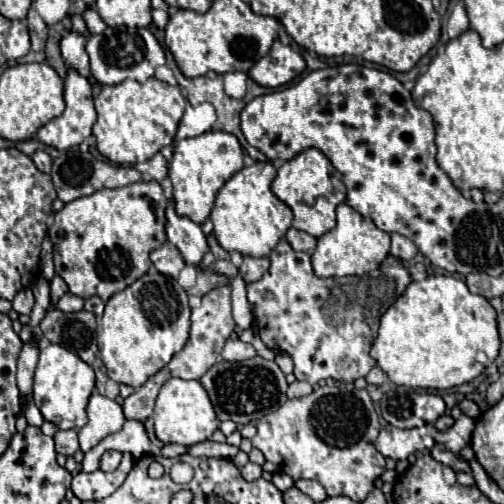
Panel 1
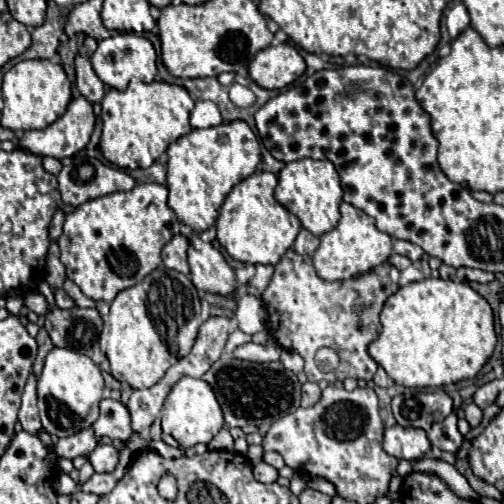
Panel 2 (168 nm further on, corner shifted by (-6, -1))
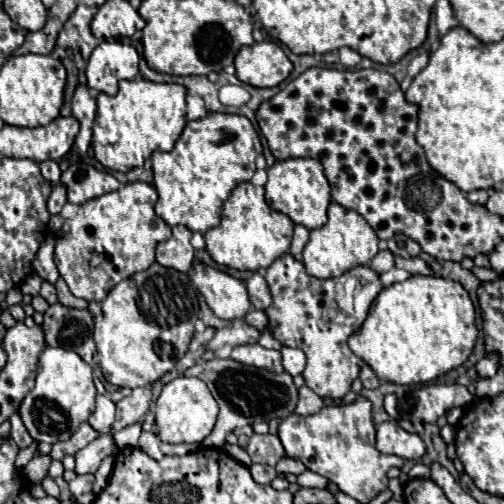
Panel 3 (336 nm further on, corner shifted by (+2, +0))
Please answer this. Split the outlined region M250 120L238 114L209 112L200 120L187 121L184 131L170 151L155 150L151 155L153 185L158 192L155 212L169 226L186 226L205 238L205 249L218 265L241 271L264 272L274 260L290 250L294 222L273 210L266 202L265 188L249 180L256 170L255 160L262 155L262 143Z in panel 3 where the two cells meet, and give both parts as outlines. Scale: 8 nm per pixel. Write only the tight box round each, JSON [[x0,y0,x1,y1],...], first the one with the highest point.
[[151,112,262,234],[203,182,294,273]]

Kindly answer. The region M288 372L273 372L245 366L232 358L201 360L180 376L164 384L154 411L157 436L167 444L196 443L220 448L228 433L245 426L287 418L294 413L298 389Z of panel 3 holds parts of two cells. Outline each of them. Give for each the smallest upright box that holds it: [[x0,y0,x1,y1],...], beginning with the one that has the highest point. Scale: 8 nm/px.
[[185,358,298,448],[154,375,218,446]]

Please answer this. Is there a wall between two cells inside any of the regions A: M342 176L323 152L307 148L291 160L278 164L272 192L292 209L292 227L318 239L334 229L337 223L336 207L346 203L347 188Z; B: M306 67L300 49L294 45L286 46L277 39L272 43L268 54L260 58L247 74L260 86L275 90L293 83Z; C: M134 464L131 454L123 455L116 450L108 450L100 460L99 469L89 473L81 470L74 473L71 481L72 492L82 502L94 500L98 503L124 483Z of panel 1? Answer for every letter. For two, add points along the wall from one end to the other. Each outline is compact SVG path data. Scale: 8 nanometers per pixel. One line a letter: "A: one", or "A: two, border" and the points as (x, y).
A: one
B: one
C: two, border (123, 455), (115, 469), (111, 471), (98, 469)

